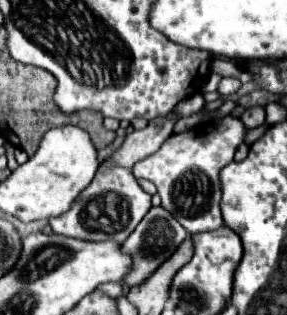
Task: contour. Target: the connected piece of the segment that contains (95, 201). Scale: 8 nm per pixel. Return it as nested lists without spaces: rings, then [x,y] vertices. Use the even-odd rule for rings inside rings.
[[[106,162],[100,164],[94,180],[88,184],[86,190],[80,192],[78,200],[74,200],[70,212],[62,216],[50,218],[50,226],[56,234],[80,238],[80,240],[116,240],[124,242],[134,228],[140,224],[144,214],[150,210],[150,194],[146,194],[140,184],[136,182],[130,168],[112,166],[108,168]]]

